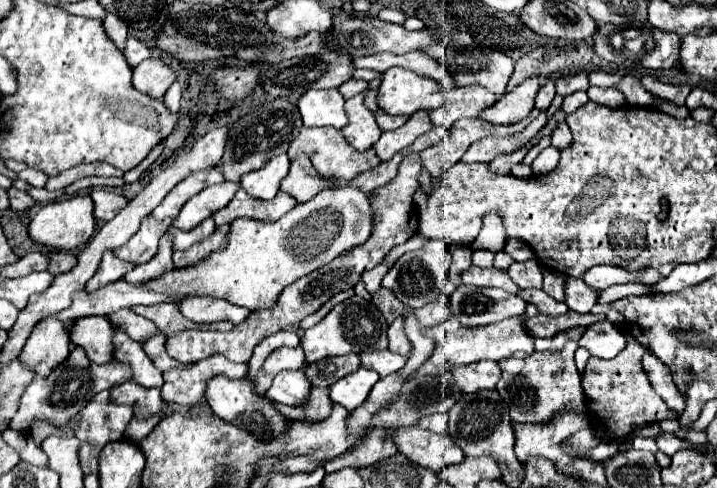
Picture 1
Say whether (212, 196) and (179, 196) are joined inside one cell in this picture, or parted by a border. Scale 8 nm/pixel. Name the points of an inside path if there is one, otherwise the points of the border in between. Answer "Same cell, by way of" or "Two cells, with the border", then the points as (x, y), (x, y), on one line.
Two cells, with the border (172, 220), (177, 218), (181, 207), (191, 197), (194, 197), (197, 193), (211, 185), (221, 184), (226, 180)

